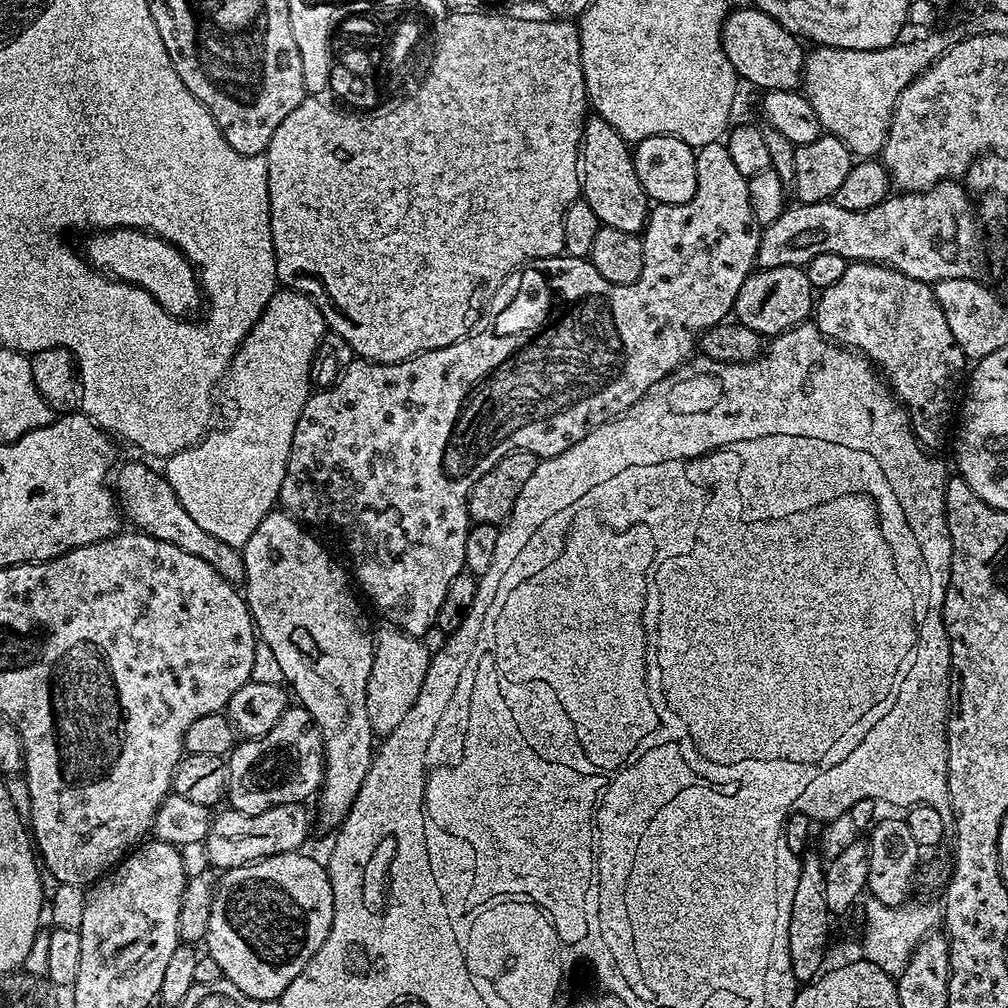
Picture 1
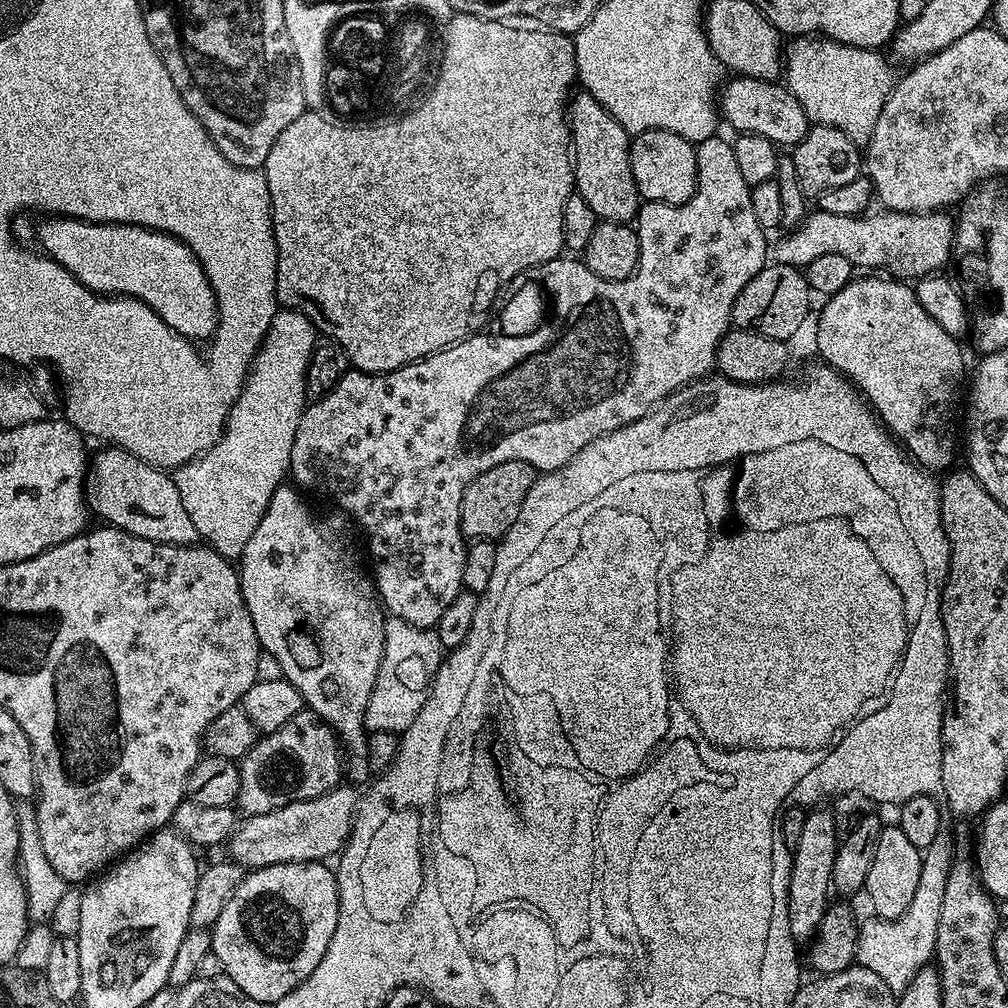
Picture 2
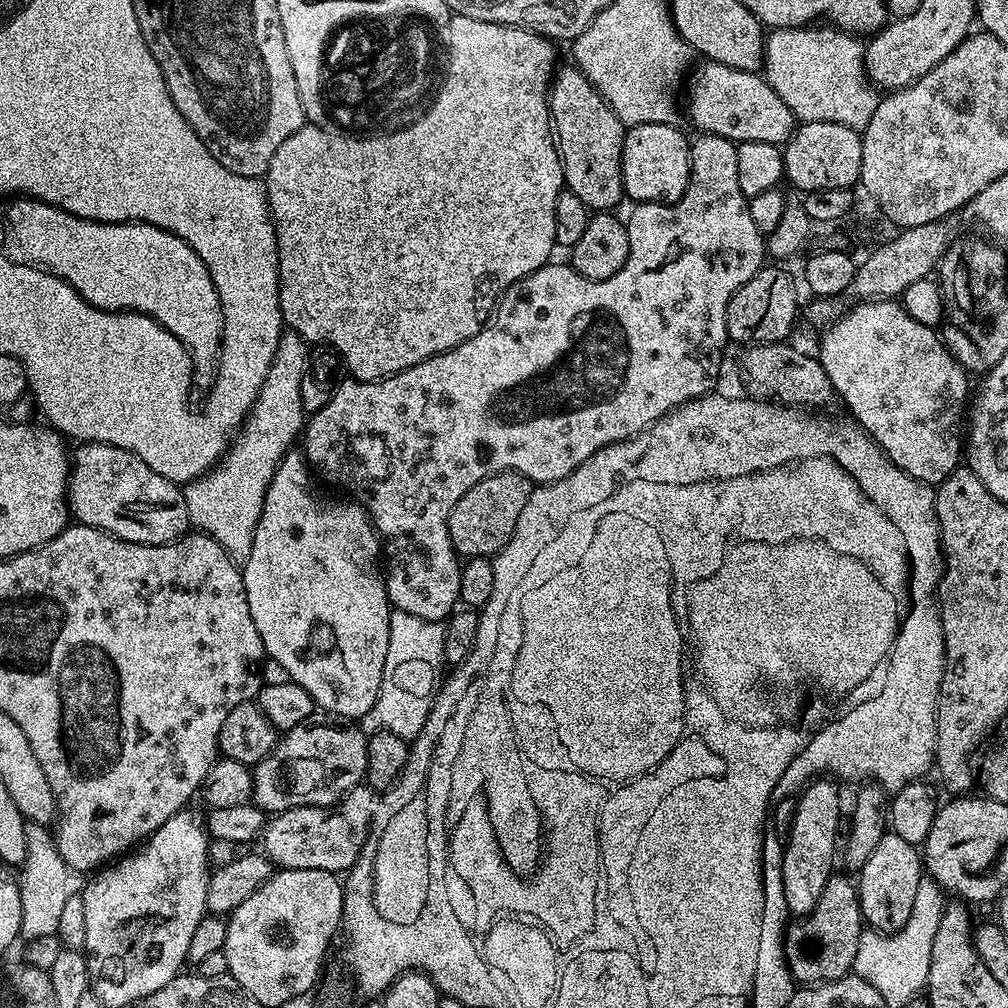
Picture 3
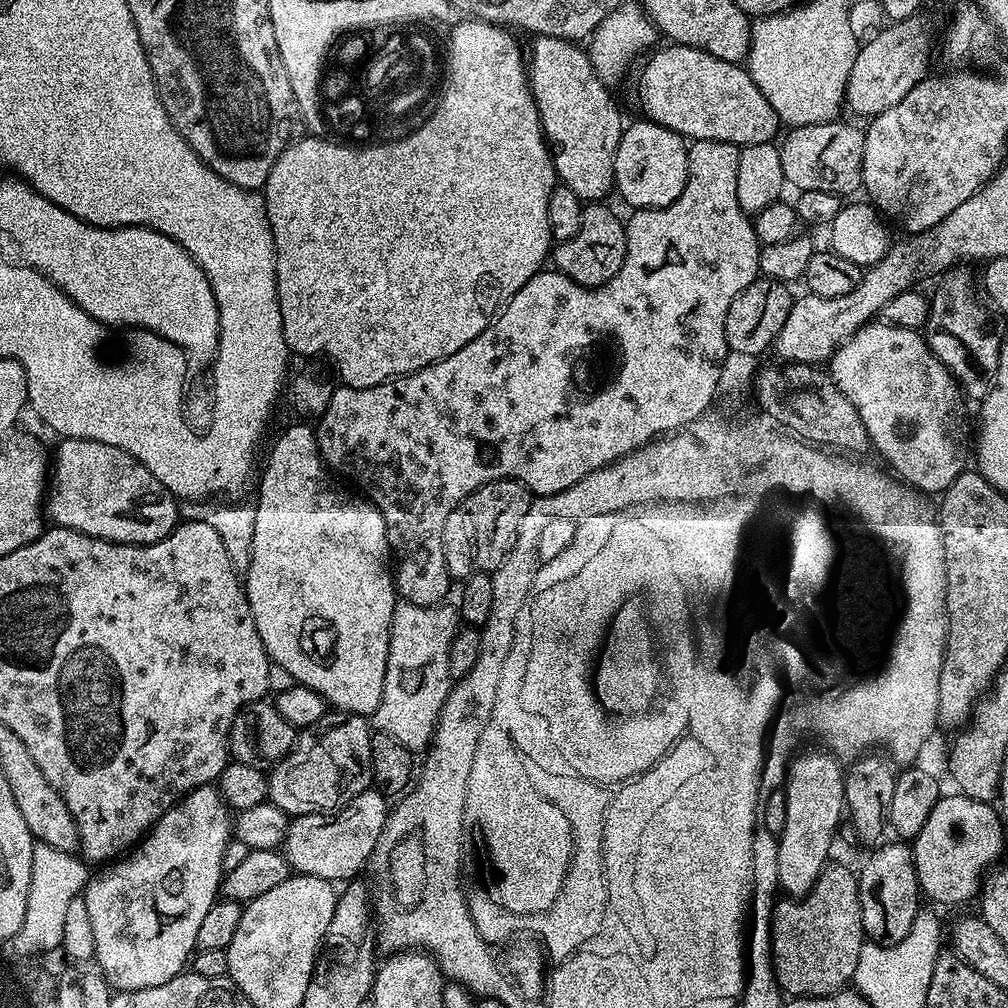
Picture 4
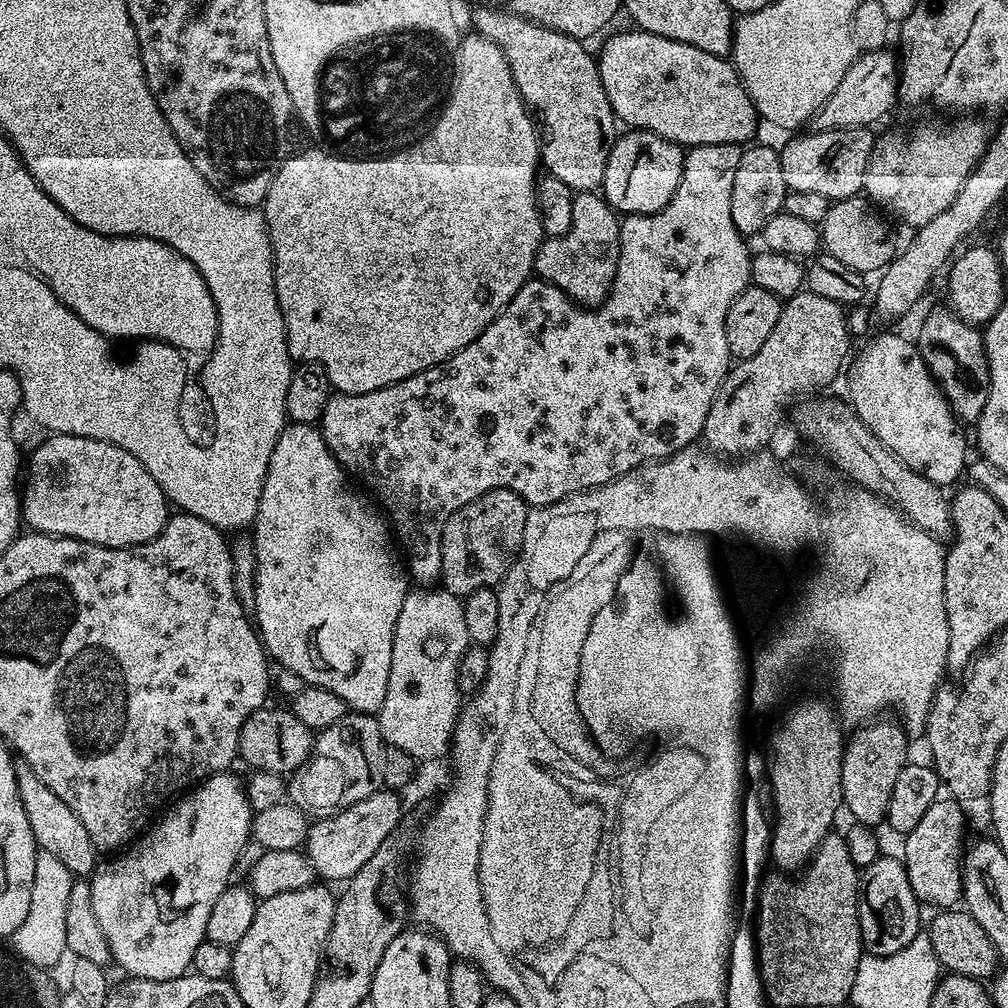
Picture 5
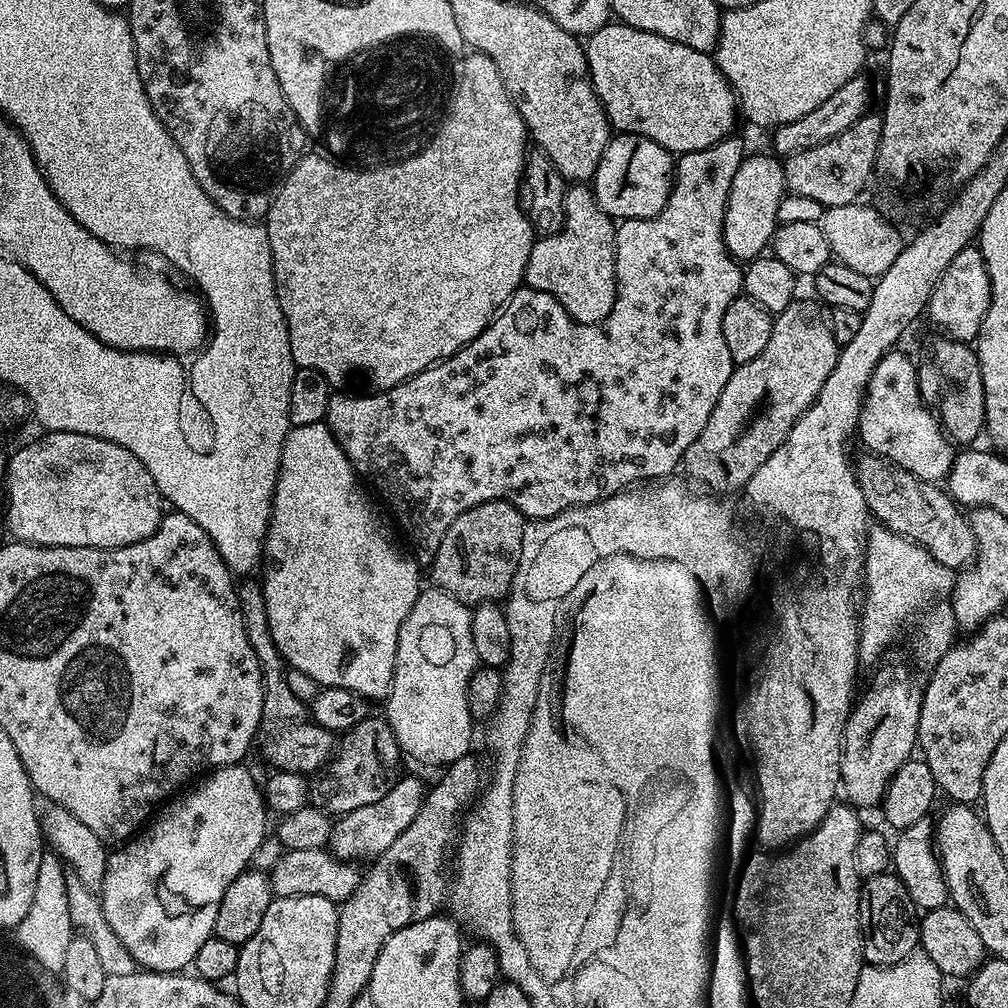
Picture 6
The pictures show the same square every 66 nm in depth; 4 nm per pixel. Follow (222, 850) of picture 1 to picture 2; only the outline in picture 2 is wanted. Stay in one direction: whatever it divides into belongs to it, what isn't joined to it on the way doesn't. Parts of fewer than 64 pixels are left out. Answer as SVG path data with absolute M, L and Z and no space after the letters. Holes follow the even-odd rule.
M337 786L323 796L290 802L273 812L248 816L227 841L227 855L245 869L265 868L275 864L301 864L307 860L327 861L343 849L352 832L358 807L358 792Z

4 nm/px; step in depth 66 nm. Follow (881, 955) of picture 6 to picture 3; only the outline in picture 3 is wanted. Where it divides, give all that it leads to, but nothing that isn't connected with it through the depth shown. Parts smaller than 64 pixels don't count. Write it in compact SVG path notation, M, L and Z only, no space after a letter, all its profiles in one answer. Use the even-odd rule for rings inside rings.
M889 830L870 853L870 858L866 858L866 862L859 868L858 876L860 909L865 925L873 932L885 934L902 930L902 926L906 926L906 918L910 918L910 910L914 910L914 898L918 895L922 879L921 849L898 838L898 834Z

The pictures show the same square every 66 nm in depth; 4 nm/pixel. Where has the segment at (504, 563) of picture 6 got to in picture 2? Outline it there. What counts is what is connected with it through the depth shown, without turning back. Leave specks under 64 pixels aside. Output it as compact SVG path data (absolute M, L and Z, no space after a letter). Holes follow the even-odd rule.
M521 460L502 462L498 466L490 466L486 474L478 474L478 478L466 486L466 494L462 494L461 533L472 540L499 541L510 530L510 526L514 526L514 518L518 518L518 510L522 510L522 502L537 479L536 468Z

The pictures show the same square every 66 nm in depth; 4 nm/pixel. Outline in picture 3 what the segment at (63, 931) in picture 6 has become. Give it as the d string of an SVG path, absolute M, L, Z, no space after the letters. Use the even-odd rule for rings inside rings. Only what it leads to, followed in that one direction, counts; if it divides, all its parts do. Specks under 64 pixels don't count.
M25 823L24 837L24 862L18 868L18 887L22 902L20 936L28 940L44 940L47 936L55 937L59 933L66 902L83 893L86 880L81 873L69 866L62 854L58 854L56 839L45 825Z

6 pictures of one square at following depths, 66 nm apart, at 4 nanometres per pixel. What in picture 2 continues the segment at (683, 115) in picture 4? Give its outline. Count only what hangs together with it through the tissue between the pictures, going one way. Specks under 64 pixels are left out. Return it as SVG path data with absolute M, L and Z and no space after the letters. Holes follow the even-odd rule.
M737 75L723 85L718 96L718 112L723 123L725 120L733 128L733 133L758 134L777 146L802 143L810 127L806 110L802 110L802 102L794 98L787 86L771 80L755 80L749 76Z

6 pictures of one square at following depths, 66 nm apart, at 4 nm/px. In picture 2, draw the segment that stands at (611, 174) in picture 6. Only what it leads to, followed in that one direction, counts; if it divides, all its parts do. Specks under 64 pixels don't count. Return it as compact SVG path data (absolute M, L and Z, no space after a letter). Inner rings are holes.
M646 130L631 137L630 166L645 201L685 204L696 189L696 150L690 141L670 130Z

